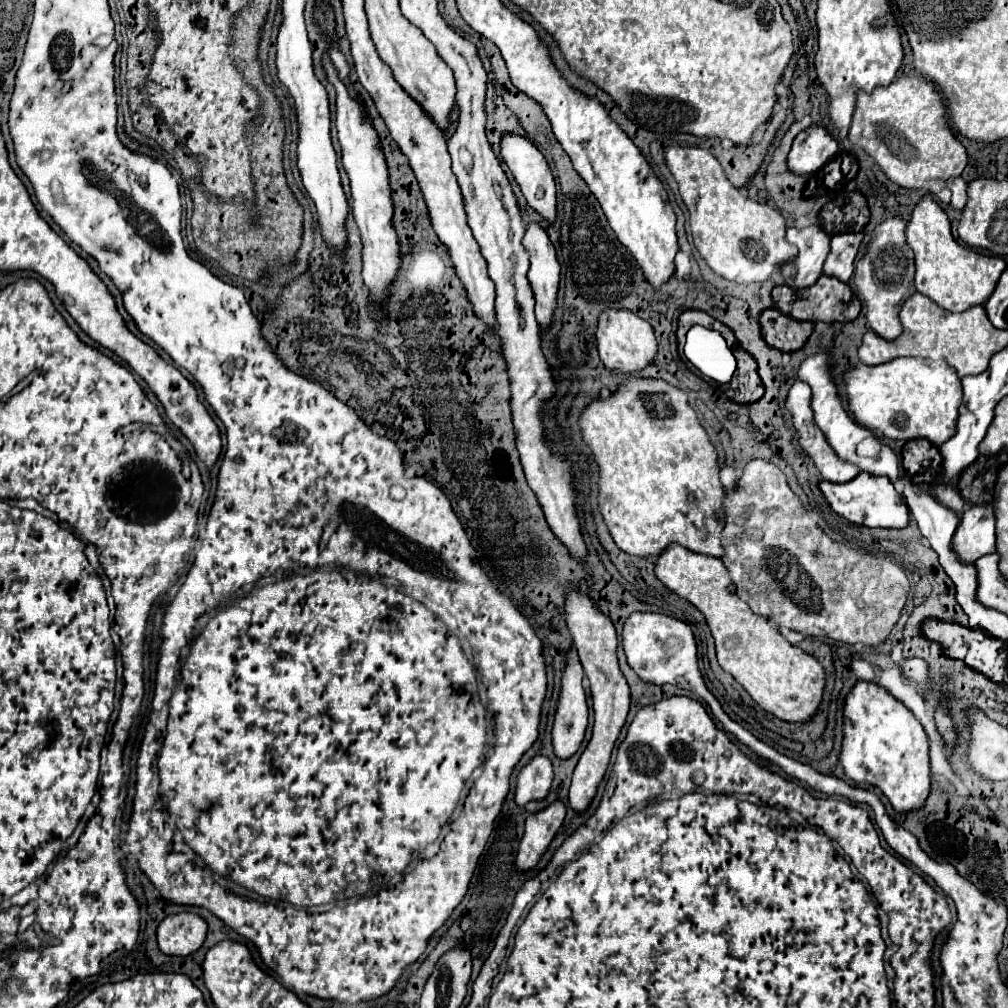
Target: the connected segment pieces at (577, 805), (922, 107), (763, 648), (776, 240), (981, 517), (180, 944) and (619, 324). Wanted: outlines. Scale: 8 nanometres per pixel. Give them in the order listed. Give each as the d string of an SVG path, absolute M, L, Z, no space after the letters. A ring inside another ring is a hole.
M572 590L566 594L566 622L574 638L574 646L578 650L582 668L590 680L590 692L594 702L594 732L592 740L586 746L584 754L580 756L580 762L574 770L572 786L570 786L570 808L578 814L586 812L586 808L592 804L596 790L606 774L610 754L616 746L616 740L622 732L622 726L626 724L626 716L630 712L630 686L624 678L624 674L618 668L618 656L616 656L616 630L608 616L604 616L586 594L580 594L578 590Z
M902 76L890 86L878 86L872 92L860 90L850 140L860 144L892 182L902 188L924 190L944 204L950 202L946 180L960 176L968 162L966 148L950 130L942 96L922 76Z
M668 546L656 562L656 576L658 580L672 592L676 592L680 598L692 602L706 618L714 642L716 642L716 654L718 654L718 662L720 666L730 672L742 686L744 690L770 714L774 714L776 718L784 720L784 722L808 722L812 720L812 716L816 714L816 710L822 704L822 694L824 694L824 684L826 684L826 672L820 666L820 662L806 654L804 650L792 646L780 632L778 628L764 616L754 614L750 606L746 606L746 602L742 602L736 596L736 588L734 582L724 566L722 560L712 558L712 556L702 556L702 554L694 554L690 550L686 550L684 546Z
M666 148L666 164L680 186L680 196L690 212L690 230L694 246L706 264L722 278L752 284L770 280L782 264L796 258L798 250L786 242L784 216L758 204L730 184L720 162L702 148Z
M972 506L962 514L954 534L954 552L962 562L976 562L980 556L996 552L996 516L994 506Z
M172 914L158 926L158 946L168 956L188 956L204 944L206 930L208 926L198 914Z
M606 310L598 320L596 340L598 340L600 360L604 362L606 370L618 372L618 374L634 374L638 370L644 370L646 366L654 362L658 352L658 344L656 344L650 322L626 310Z

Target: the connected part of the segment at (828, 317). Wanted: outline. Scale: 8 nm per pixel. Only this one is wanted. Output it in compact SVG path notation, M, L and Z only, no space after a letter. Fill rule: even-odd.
M822 274L816 284L808 286L804 290L790 288L786 284L776 286L772 290L772 298L774 298L776 308L782 314L786 314L786 316L790 316L794 320L802 320L804 318L802 314L806 314L804 320L812 320L812 322L840 322L840 324L844 324L844 322L854 320L860 314L860 300L852 294L850 286L840 282L838 278L826 276L826 274Z

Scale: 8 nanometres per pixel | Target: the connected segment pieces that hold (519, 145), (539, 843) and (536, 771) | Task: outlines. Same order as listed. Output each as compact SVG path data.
M508 134L502 138L500 142L502 148L502 156L510 168L510 172L514 174L524 198L528 200L528 206L534 208L548 224L556 222L556 184L554 184L554 176L552 170L544 158L544 154L526 138L516 136L516 134Z
M554 802L546 810L532 814L526 820L526 832L520 840L520 848L516 854L518 872L528 872L536 868L540 858L546 854L550 842L558 834L564 816L566 816L566 806L562 802Z
M534 756L518 774L516 804L544 800L552 788L552 762L546 756Z

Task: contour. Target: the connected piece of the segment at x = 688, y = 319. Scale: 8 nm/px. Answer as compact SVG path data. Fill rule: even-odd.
M686 310L686 312L682 312L678 334L686 334L686 330L688 330L690 326L694 326L694 322L702 322L702 326L714 326L714 330L722 330L722 334L730 334L730 330L728 330L724 324L720 324L720 322L714 320L712 316L704 314L704 312L696 312L696 310Z

